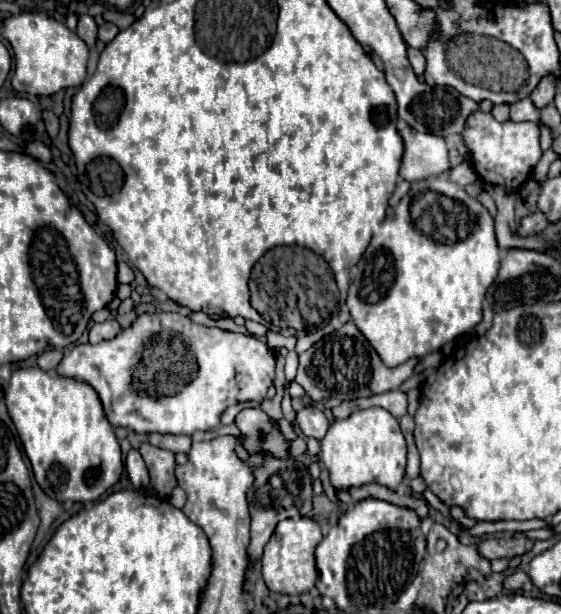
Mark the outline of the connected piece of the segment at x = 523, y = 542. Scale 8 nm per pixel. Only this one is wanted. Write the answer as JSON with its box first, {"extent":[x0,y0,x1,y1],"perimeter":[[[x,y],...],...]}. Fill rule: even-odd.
{"extent":[478,533,532,559],"perimeter":[[[500,533],[478,545],[478,551],[486,559],[512,559],[514,555],[524,555],[532,549],[532,541],[522,537],[520,533]]]}

